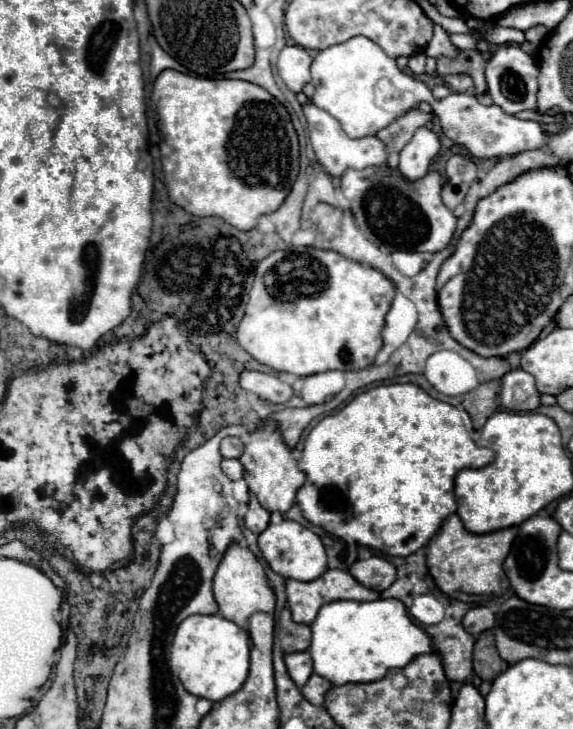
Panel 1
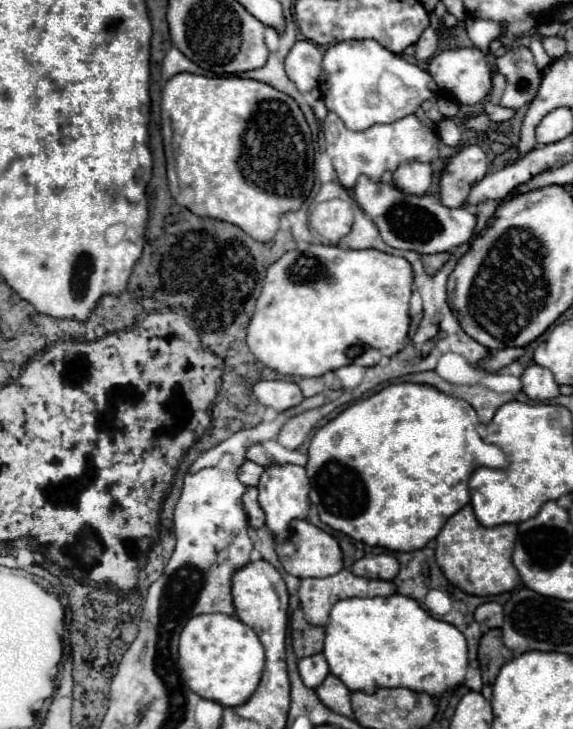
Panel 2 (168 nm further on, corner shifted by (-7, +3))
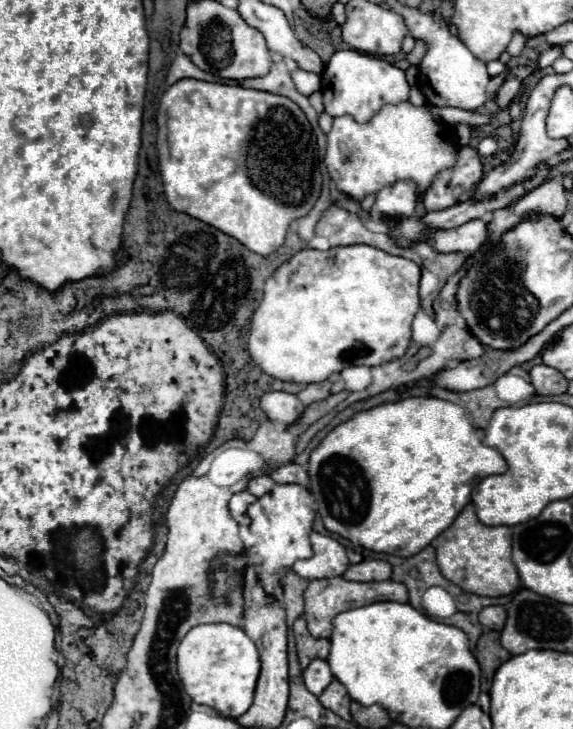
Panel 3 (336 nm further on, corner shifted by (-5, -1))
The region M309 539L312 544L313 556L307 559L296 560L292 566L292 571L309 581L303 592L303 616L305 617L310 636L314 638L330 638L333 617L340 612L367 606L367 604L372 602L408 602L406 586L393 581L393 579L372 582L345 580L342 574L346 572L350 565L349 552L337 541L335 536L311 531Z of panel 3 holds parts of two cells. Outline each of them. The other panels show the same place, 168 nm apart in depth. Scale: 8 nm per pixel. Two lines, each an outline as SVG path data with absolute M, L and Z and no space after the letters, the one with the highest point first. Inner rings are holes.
M311 531L309 539L313 556L296 560L292 571L307 581L342 576L350 565L348 550L333 535Z
M343 576L310 580L303 592L304 614L308 632L314 638L330 638L333 617L340 612L367 606L372 602L393 601L408 602L408 591L405 585L393 581L357 582L345 580Z

